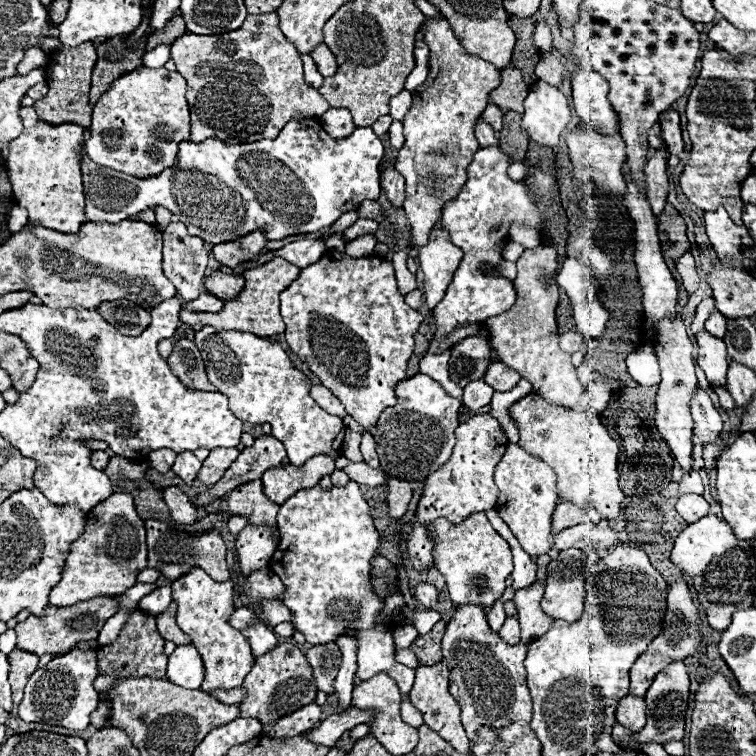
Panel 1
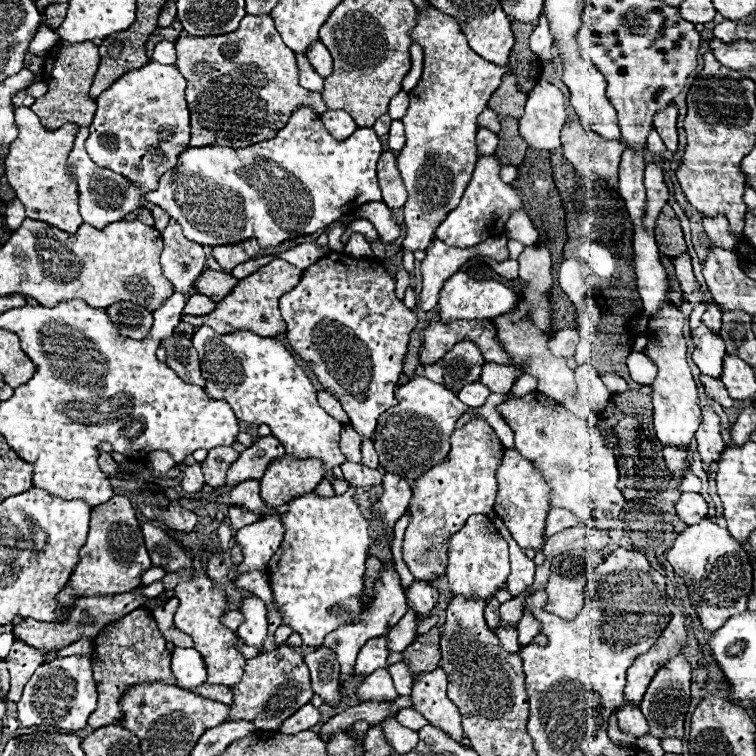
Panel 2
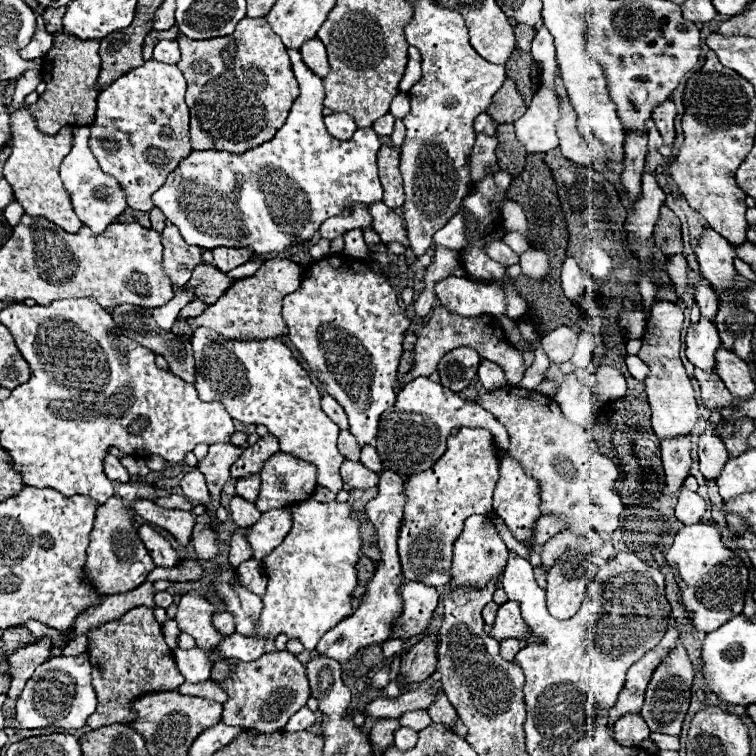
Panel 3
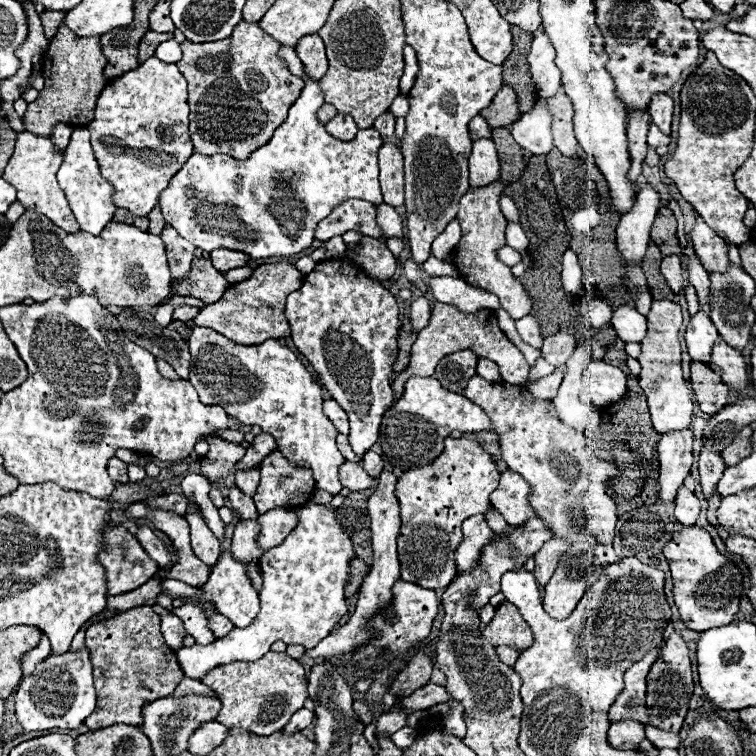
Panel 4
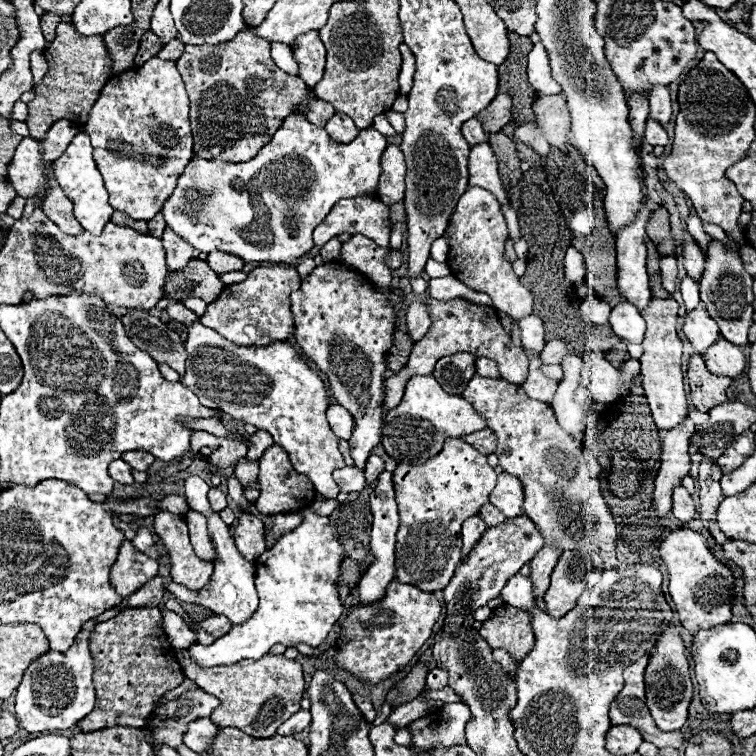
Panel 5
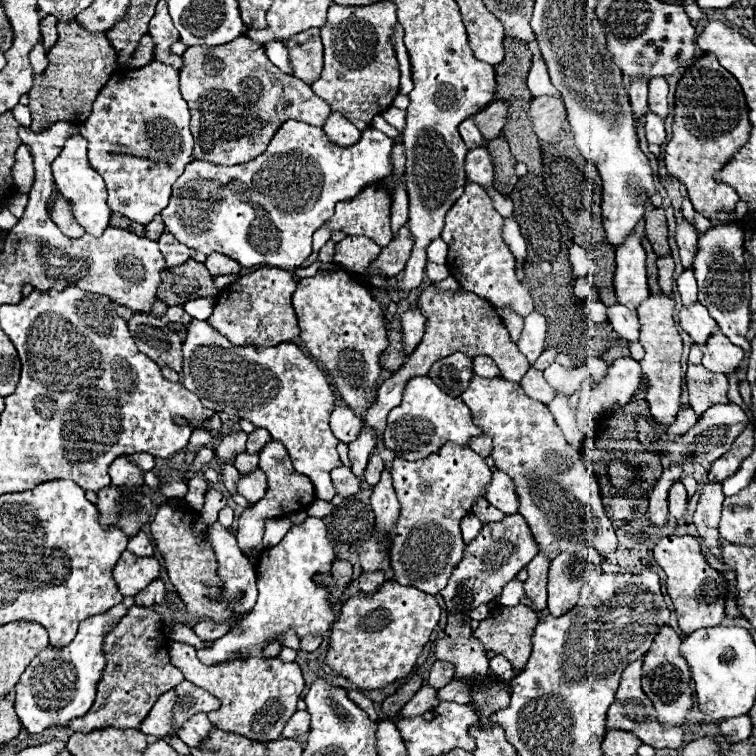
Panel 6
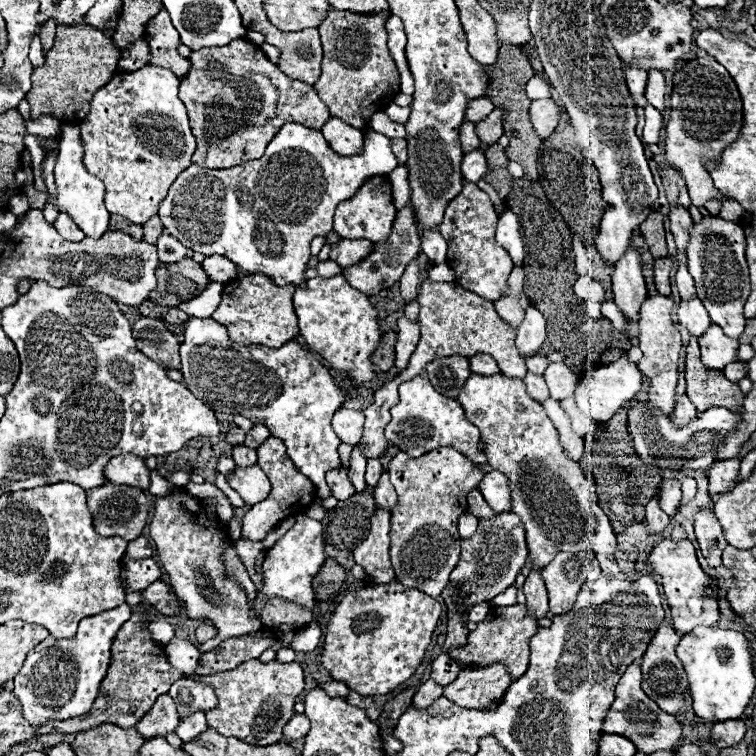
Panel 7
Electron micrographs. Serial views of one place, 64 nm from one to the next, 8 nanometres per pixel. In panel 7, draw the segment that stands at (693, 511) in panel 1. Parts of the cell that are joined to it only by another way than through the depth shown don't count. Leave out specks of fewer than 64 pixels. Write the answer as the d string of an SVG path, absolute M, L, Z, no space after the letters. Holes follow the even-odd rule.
M676 478L670 480L662 480L660 482L660 508L668 514L668 516L676 516L680 500L682 500L682 488L680 482Z

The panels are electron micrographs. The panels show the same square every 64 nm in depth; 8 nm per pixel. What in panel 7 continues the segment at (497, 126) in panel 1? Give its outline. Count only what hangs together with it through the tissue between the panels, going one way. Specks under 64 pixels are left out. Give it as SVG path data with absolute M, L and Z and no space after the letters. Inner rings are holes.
M464 122L460 126L460 142L462 142L462 148L464 152L472 152L476 148L482 148L482 142L476 134L476 126L472 122Z

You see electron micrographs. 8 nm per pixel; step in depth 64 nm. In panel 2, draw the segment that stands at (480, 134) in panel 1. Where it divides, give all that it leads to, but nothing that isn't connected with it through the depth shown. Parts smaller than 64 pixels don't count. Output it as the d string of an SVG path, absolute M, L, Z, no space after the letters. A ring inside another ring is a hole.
M478 128L476 144L478 144L478 154L494 154L498 146L498 136L488 128Z

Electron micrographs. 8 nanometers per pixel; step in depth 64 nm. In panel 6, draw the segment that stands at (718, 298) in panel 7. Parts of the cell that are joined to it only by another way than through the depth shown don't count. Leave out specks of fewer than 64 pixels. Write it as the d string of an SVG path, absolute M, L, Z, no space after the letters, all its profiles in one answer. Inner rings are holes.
M716 224L712 230L702 232L698 236L698 254L694 262L694 276L698 280L698 302L704 304L710 312L710 316L718 322L720 330L724 336L730 338L732 344L744 346L746 342L746 332L750 326L750 272L744 266L744 234L738 224Z

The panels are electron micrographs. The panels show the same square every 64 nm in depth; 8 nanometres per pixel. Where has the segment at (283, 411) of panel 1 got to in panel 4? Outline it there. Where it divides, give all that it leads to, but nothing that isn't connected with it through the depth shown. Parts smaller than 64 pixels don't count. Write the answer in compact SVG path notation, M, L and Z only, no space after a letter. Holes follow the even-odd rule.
M202 326L192 330L188 346L192 354L190 382L198 390L200 402L220 404L238 422L256 424L270 432L278 442L278 450L290 462L312 468L318 490L334 496L342 490L338 468L346 460L336 448L338 432L322 412L322 388L288 346L274 338L254 346L240 346Z

